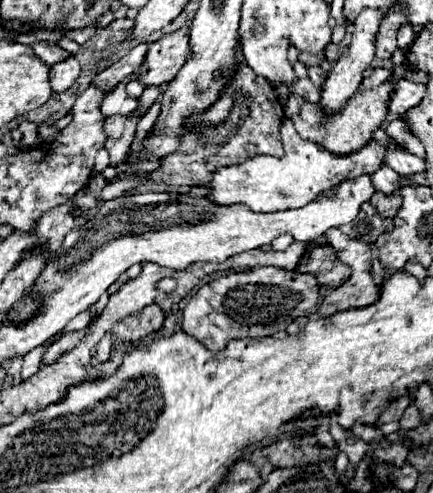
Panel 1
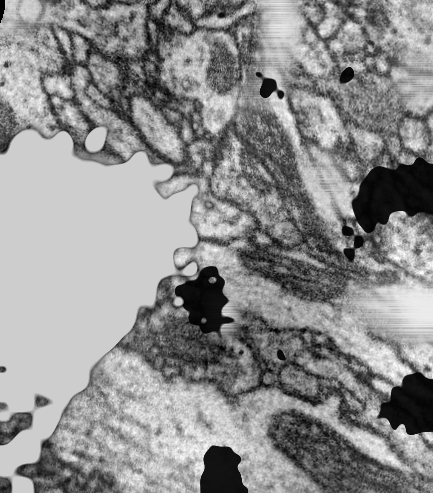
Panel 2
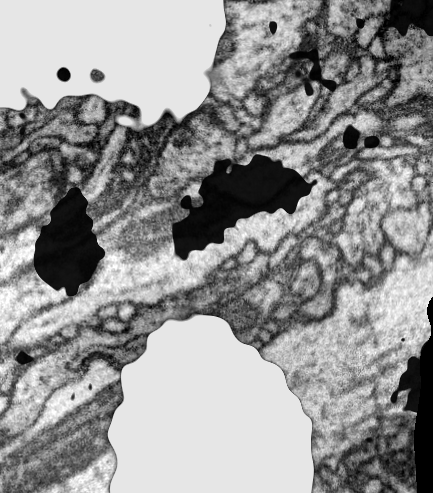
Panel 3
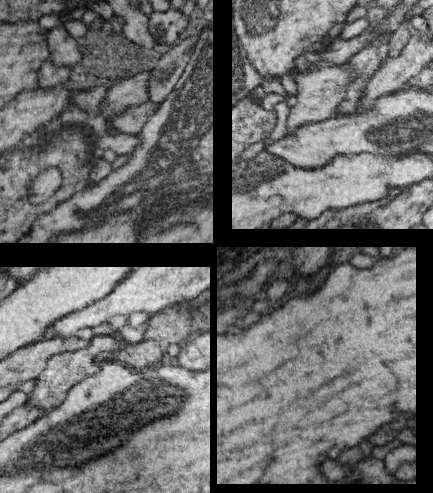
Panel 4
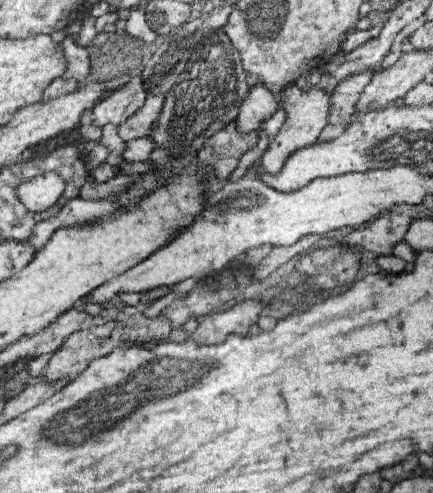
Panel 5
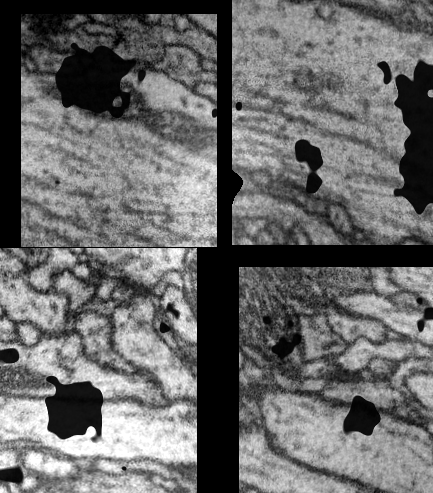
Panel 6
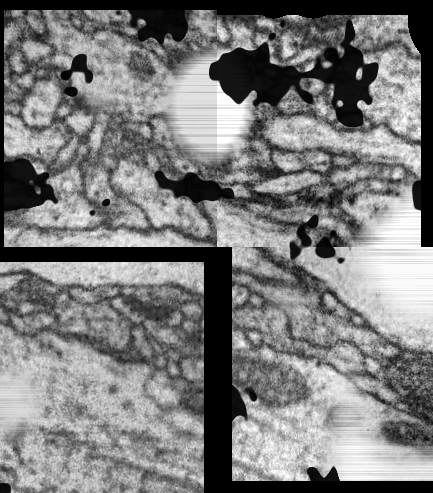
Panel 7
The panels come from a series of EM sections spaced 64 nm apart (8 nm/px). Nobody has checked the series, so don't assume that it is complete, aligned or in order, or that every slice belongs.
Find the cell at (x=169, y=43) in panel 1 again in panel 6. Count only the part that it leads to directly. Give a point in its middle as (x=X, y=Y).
(x=351, y=327)

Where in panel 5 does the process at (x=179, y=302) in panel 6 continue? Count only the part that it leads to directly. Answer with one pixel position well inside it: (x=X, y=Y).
(x=261, y=105)

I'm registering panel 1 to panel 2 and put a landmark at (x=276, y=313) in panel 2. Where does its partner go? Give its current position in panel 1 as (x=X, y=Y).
(x=179, y=255)

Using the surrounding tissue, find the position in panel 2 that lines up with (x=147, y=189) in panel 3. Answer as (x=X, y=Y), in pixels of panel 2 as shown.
(x=291, y=237)

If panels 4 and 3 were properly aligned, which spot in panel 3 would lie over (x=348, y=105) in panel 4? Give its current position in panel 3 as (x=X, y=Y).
(x=306, y=127)

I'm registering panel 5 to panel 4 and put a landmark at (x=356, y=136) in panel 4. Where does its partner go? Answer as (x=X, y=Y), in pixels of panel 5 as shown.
(x=337, y=157)

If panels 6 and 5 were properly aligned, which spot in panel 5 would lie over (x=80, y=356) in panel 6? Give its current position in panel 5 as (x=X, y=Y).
(x=352, y=131)

